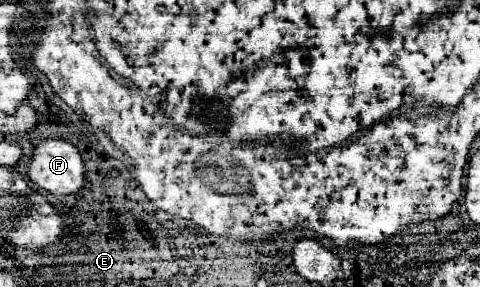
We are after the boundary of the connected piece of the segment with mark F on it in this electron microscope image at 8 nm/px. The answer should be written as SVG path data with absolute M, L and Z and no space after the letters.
M45 139L31 151L27 175L47 193L71 195L83 187L85 167L75 145L63 139Z

